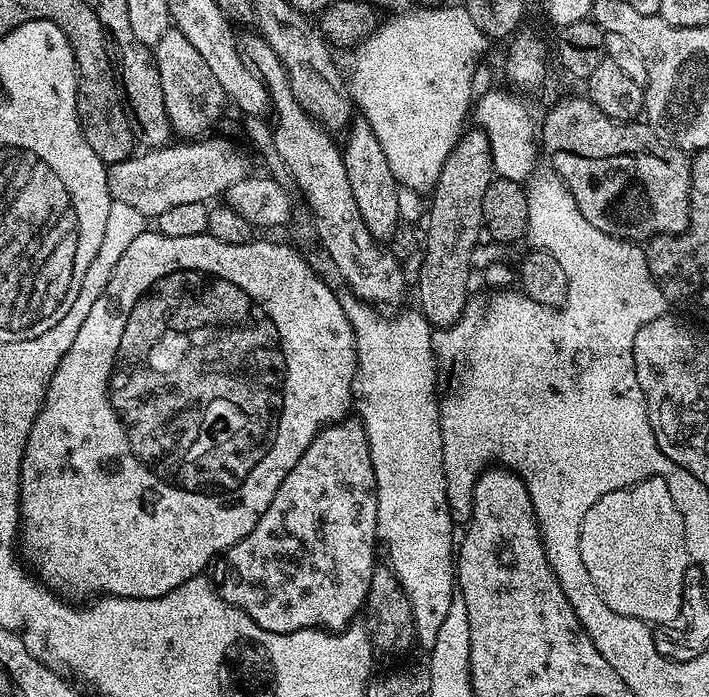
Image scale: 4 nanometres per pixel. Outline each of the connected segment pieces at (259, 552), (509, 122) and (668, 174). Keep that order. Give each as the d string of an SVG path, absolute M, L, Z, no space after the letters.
M345 418L335 421L323 428L306 446L302 458L294 462L294 470L282 478L282 486L278 486L278 494L274 494L274 502L266 506L266 514L258 518L254 530L246 534L233 548L223 553L224 577L218 580L218 591L220 597L226 602L230 602L235 608L240 608L262 630L270 630L274 634L286 634L287 632L297 632L303 628L323 628L329 632L342 632L353 623L356 615L361 615L362 609L368 603L368 591L372 581L372 573L378 567L376 561L376 548L378 552L378 537L376 535L376 523L378 522L378 506L376 505L376 479L374 478L374 468L370 462L370 446L368 445L368 435L364 433L364 425L359 419Z
M493 87L484 97L474 104L474 116L480 123L479 131L489 139L493 158L493 170L501 180L517 180L524 182L537 171L536 165L536 128L532 125L532 112L523 100L523 95L515 91L503 92Z
M580 96L560 100L552 108L556 116L572 117L564 124L564 148L553 154L550 168L574 194L582 216L598 230L626 241L647 242L654 236L683 232L688 226L692 189L692 166L686 153L658 138L647 122L611 120L600 115L591 100Z

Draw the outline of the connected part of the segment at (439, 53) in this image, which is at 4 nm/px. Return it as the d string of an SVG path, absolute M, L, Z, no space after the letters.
M413 6L409 12L400 12L397 16L392 16L388 21L381 23L376 31L368 35L367 40L363 40L361 44L355 49L354 55L356 57L352 60L352 80L350 76L350 95L352 103L358 109L359 115L366 122L370 122L370 130L374 130L374 134L378 138L378 142L382 146L382 154L386 154L386 162L390 166L390 170L394 174L397 184L403 186L405 189L413 188L416 192L426 193L432 190L438 182L439 175L442 172L443 163L446 162L451 152L454 150L456 143L459 142L462 129L464 127L464 115L469 115L470 109L474 104L474 85L471 78L474 77L474 72L477 67L482 64L485 59L484 44L486 45L486 38L482 34L482 30L478 30L478 26L474 26L474 21L470 19L470 14L462 6L456 8L443 8L437 6L434 8L422 8Z

